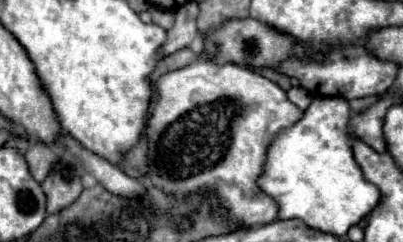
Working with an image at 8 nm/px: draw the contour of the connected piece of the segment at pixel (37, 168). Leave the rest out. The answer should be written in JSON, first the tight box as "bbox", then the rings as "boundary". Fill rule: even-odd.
{"bbox":[26,143,56,183],"boundary":[[[32,143],[30,149],[26,151],[26,163],[30,167],[30,175],[42,183],[46,179],[46,175],[50,173],[52,169],[52,163],[56,159],[56,151],[50,149],[48,145],[42,145],[42,143]]]}

